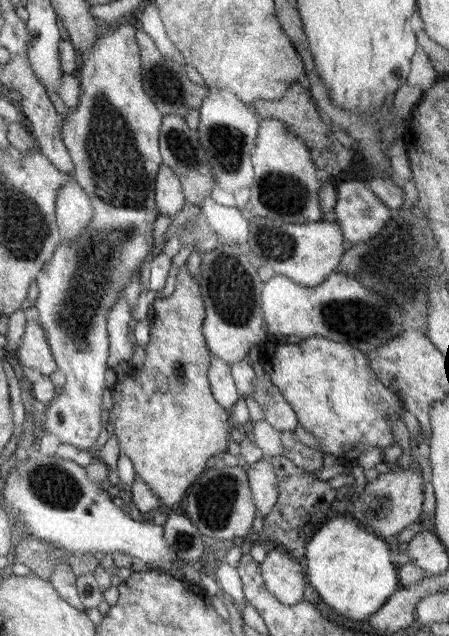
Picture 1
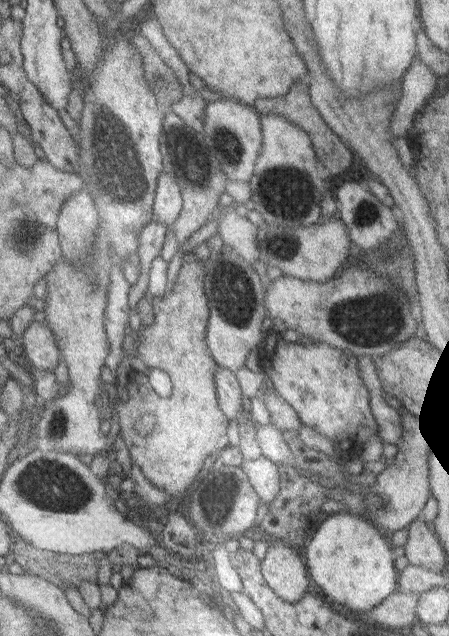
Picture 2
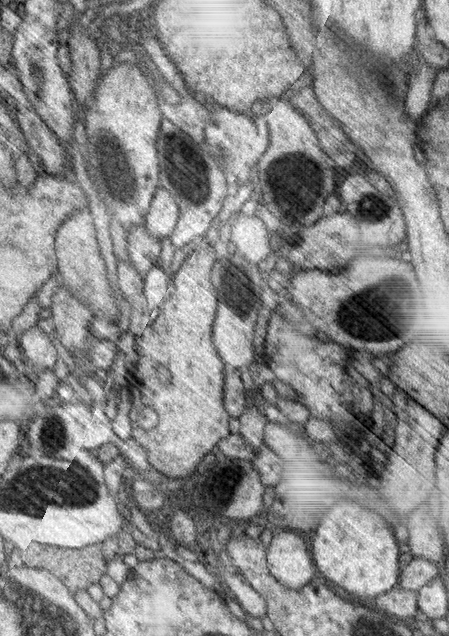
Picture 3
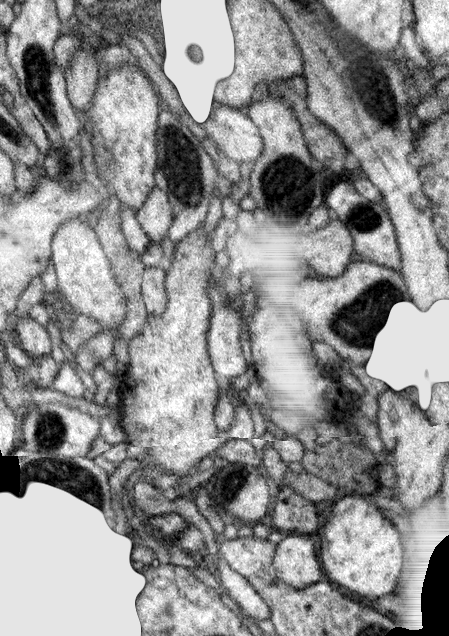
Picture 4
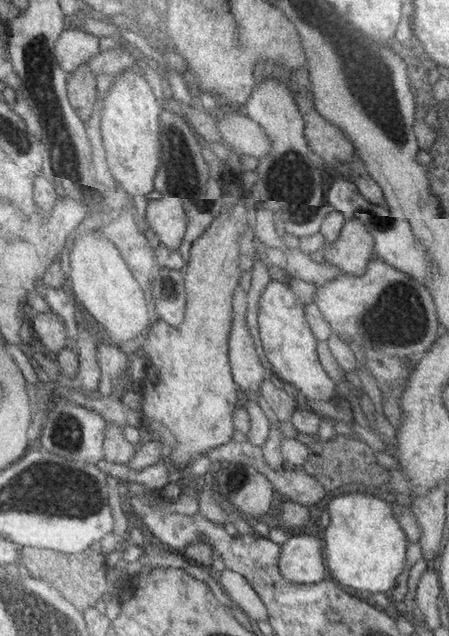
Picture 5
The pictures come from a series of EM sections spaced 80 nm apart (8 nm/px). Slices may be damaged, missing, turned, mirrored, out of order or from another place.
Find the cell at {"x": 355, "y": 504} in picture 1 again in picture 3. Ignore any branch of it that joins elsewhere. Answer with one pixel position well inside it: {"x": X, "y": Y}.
{"x": 409, "y": 477}

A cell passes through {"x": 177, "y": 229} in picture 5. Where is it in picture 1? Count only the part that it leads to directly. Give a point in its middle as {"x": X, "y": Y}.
{"x": 170, "y": 200}

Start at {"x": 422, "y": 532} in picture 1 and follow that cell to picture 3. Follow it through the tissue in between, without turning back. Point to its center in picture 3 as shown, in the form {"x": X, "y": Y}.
{"x": 425, "y": 540}

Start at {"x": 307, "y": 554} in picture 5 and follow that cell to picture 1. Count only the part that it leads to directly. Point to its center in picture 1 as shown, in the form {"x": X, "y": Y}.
{"x": 284, "y": 580}

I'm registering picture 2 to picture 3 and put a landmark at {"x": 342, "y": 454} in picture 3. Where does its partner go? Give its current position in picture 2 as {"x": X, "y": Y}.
{"x": 338, "y": 461}

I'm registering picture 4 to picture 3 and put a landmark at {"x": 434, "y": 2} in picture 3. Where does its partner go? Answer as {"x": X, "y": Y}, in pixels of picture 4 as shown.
{"x": 422, "y": 10}

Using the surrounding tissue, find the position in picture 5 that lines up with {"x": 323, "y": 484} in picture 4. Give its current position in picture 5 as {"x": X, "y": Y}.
{"x": 323, "y": 486}

